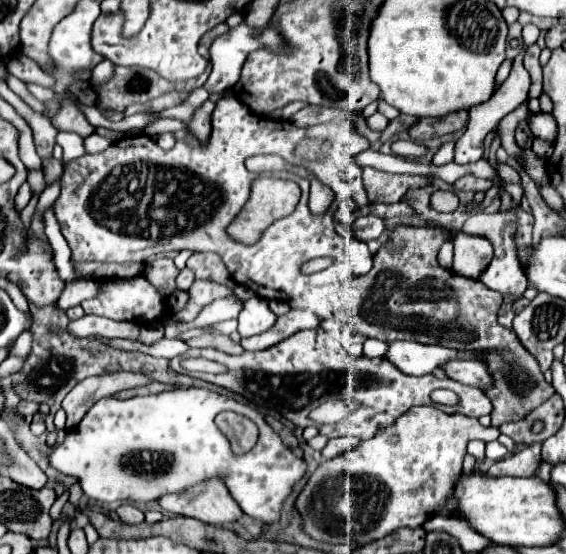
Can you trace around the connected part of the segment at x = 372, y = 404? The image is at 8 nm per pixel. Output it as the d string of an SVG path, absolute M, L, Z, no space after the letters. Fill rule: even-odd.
M315 329L309 331L297 331L295 335L287 337L285 341L263 349L263 351L245 351L241 355L227 355L217 349L193 349L193 357L207 357L211 361L217 361L227 367L225 373L213 375L213 373L189 373L181 369L181 359L175 357L171 359L171 369L173 371L183 371L185 375L191 375L195 379L203 379L207 383L219 385L223 389L229 389L237 395L243 395L251 403L267 409L277 409L287 421L295 423L297 427L309 427L309 411L321 405L321 397L327 393L335 393L333 397L341 399L353 399L357 403L357 409L353 415L345 417L343 421L335 425L321 425L319 431L327 437L343 437L343 435L353 435L357 439L369 439L375 435L375 431L381 425L393 423L399 415L403 415L407 409L415 405L435 405L431 401L431 391L433 389L451 389L457 393L459 403L453 407L445 405L435 405L443 409L445 413L463 413L469 417L483 417L493 411L491 401L483 391L477 391L473 387L461 385L453 379L437 379L433 375L425 377L407 377L403 375L393 363L383 361L383 359L353 359L345 355L345 359L331 359L331 349L317 349L315 351Z

